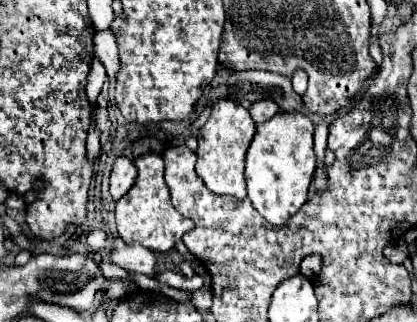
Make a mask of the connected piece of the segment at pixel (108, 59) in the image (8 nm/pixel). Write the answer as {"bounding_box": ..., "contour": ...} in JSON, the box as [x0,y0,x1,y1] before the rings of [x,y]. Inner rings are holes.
{"bounding_box":[94,29,120,81],"contour":[[[110,29],[98,31],[94,35],[94,53],[100,59],[100,63],[106,67],[108,79],[114,81],[120,71],[120,59],[118,59],[118,45],[116,45],[114,33]]]}

